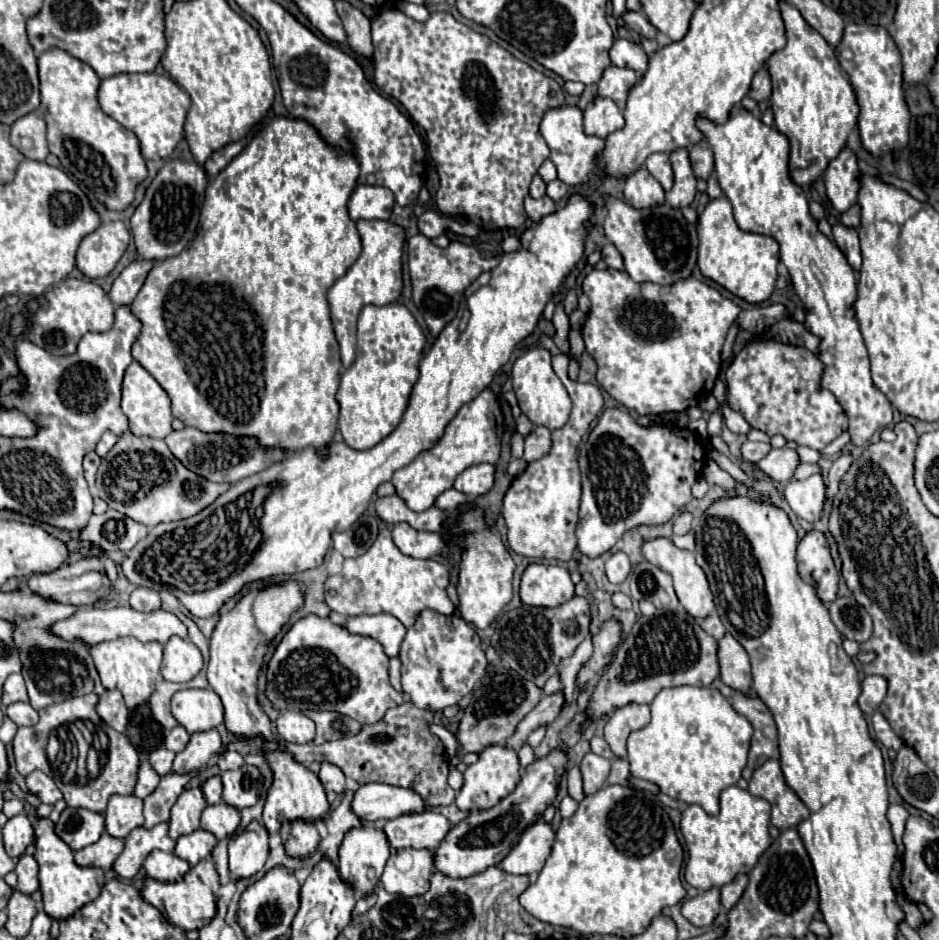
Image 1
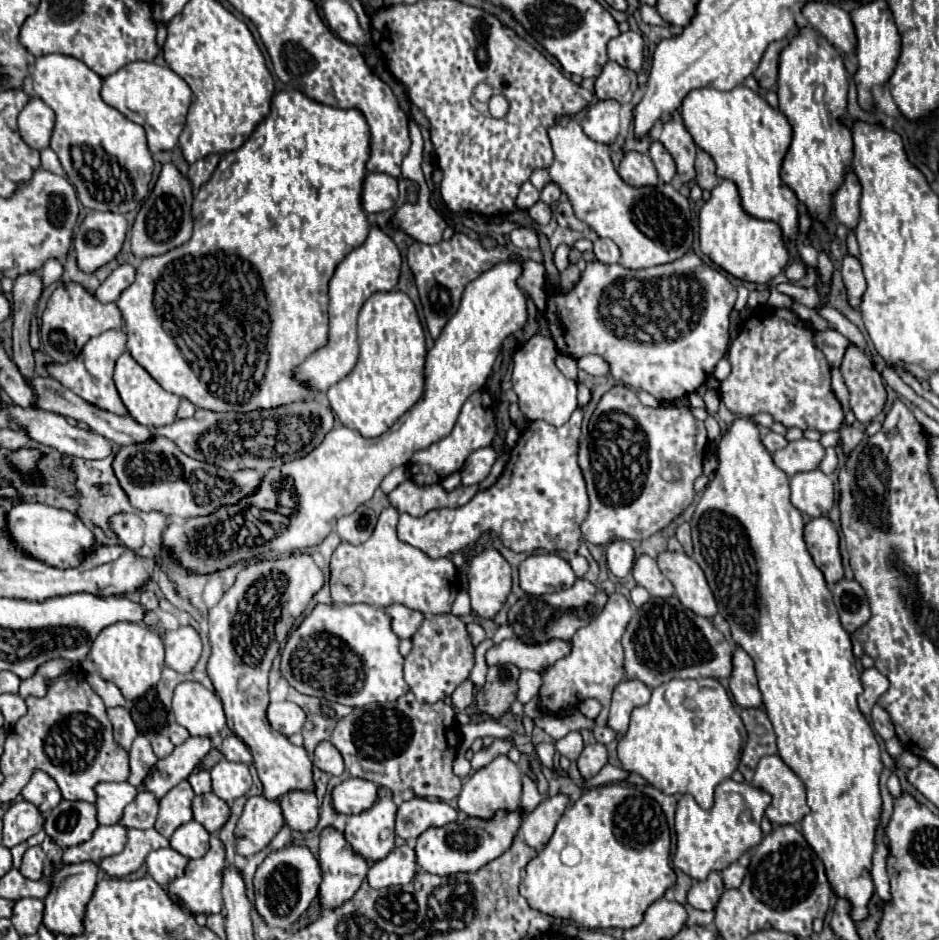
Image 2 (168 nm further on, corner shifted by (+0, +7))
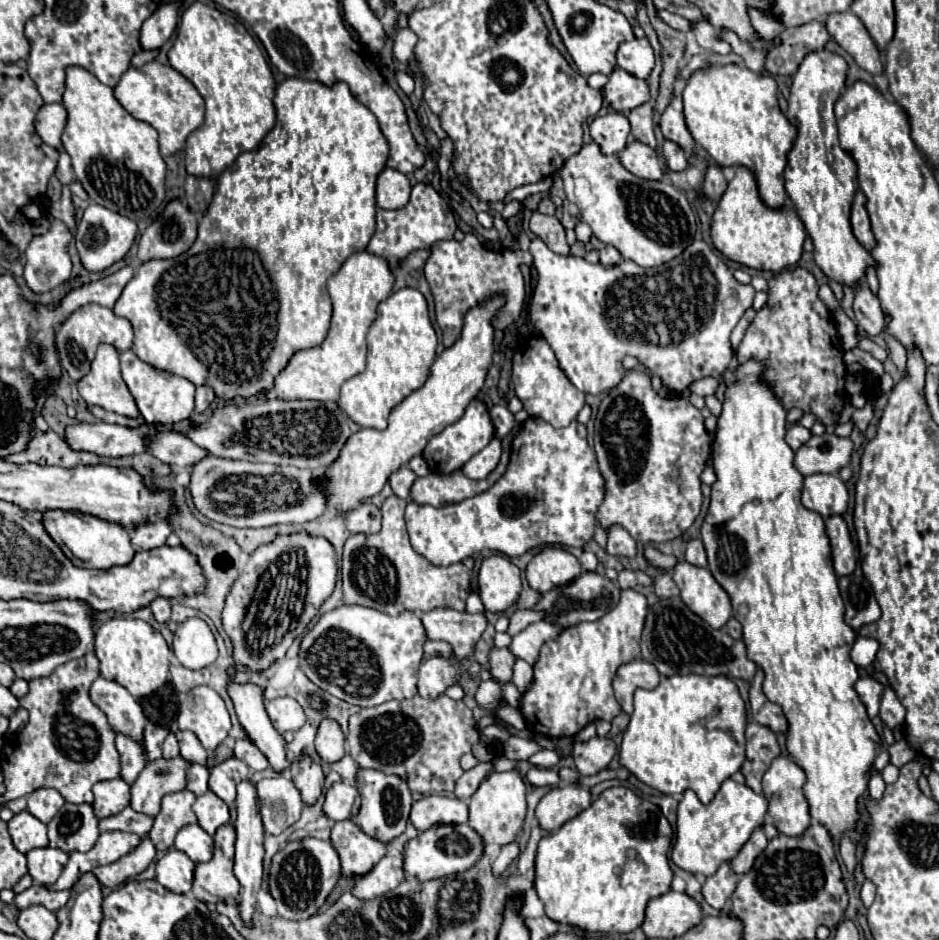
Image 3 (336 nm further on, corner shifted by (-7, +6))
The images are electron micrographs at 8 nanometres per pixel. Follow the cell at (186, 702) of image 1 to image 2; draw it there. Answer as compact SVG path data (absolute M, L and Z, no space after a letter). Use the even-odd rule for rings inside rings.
M200 682L178 684L174 690L172 710L176 714L176 722L192 736L212 738L226 726L220 698L206 690Z

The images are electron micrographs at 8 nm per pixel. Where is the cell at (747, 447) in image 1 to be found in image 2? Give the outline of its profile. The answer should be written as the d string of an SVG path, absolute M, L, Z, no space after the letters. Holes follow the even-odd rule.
M768 432L764 438L762 438L762 444L768 448L768 452L774 452L778 448L784 448L788 444L788 440L782 436L782 434L776 434L776 432Z

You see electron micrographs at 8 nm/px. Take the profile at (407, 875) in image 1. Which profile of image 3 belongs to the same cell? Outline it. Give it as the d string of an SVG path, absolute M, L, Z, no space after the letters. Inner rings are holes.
M387 855L367 875L361 875L357 879L351 893L357 899L373 901L373 899L385 895L389 889L395 889L403 879L405 879L403 857L401 855Z

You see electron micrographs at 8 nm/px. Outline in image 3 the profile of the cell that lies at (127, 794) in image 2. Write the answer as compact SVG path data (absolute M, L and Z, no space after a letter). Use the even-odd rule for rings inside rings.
M111 779L111 781L99 781L93 785L93 811L99 819L111 817L119 811L123 811L129 805L129 785L123 779Z

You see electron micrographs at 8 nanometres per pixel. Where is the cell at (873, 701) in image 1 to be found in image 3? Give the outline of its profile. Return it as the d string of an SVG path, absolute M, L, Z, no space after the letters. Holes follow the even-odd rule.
M863 677L863 679L859 679L855 683L855 691L857 691L861 703L865 705L869 719L873 719L879 713L879 703L881 703L883 689L885 687L877 679L873 679L873 677Z

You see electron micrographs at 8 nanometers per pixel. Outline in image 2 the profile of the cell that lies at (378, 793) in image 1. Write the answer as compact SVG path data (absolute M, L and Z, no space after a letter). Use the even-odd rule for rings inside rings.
M350 778L332 790L332 806L340 814L360 814L378 800L378 786L370 780Z

